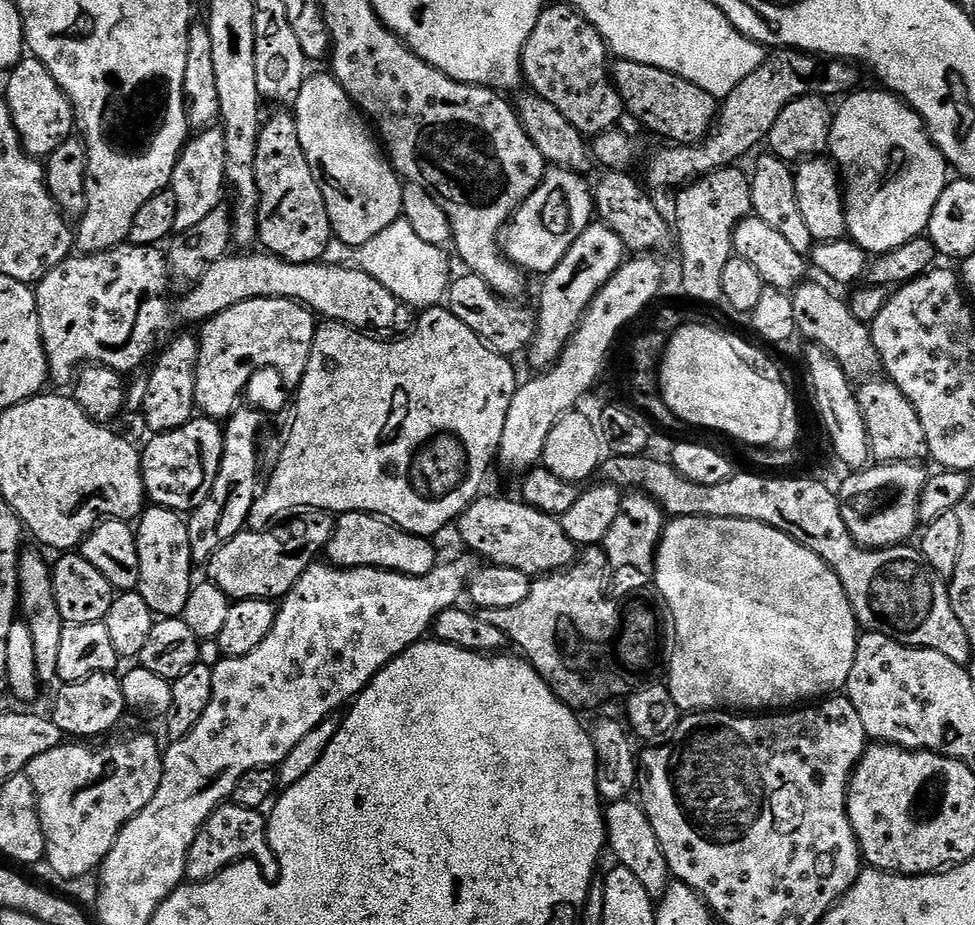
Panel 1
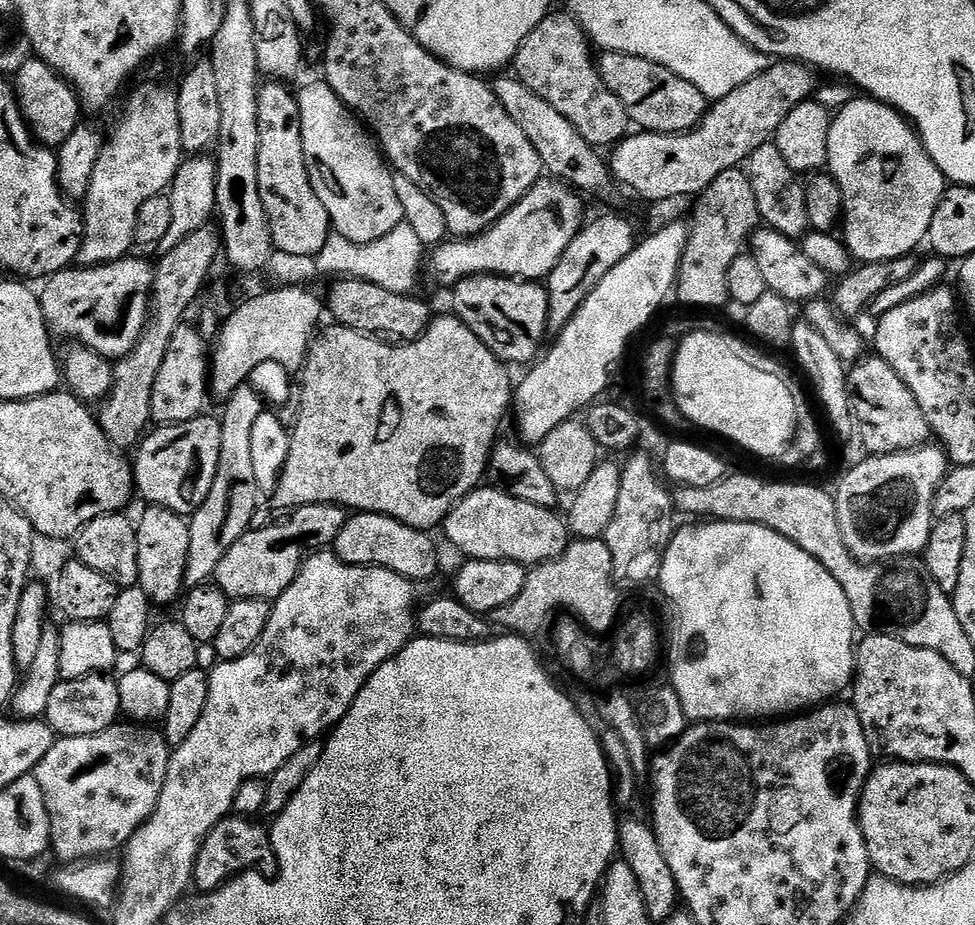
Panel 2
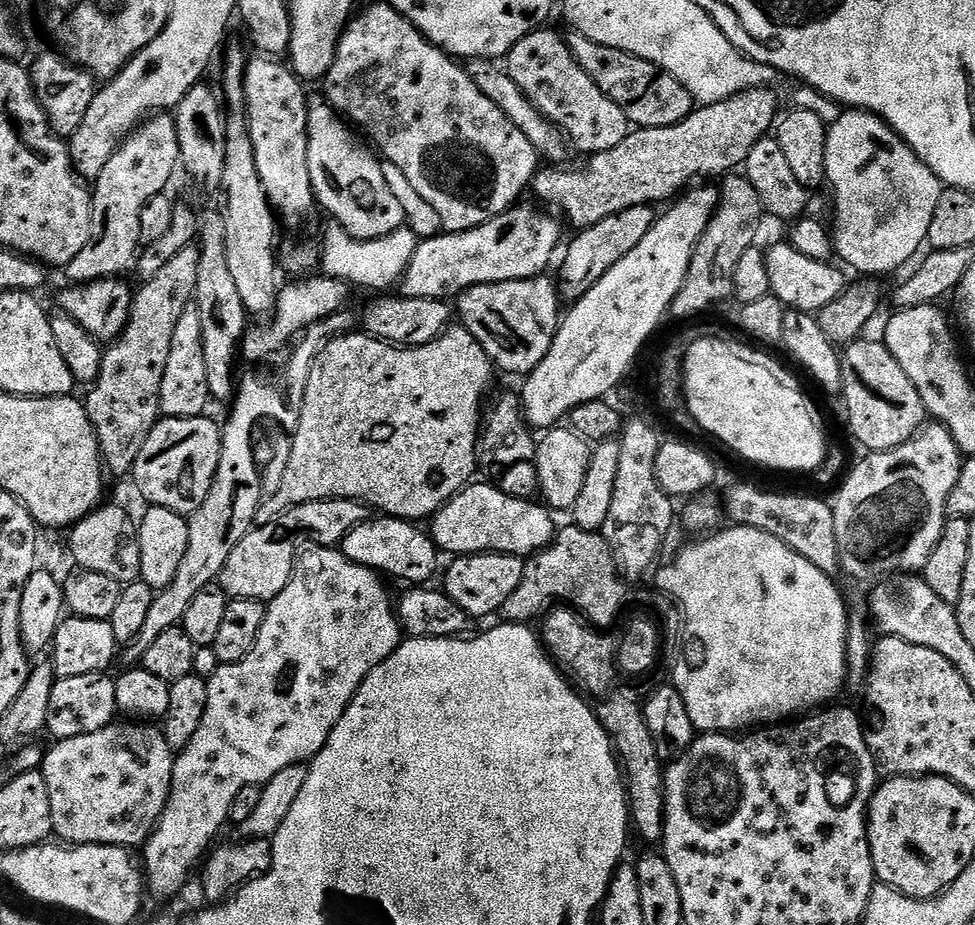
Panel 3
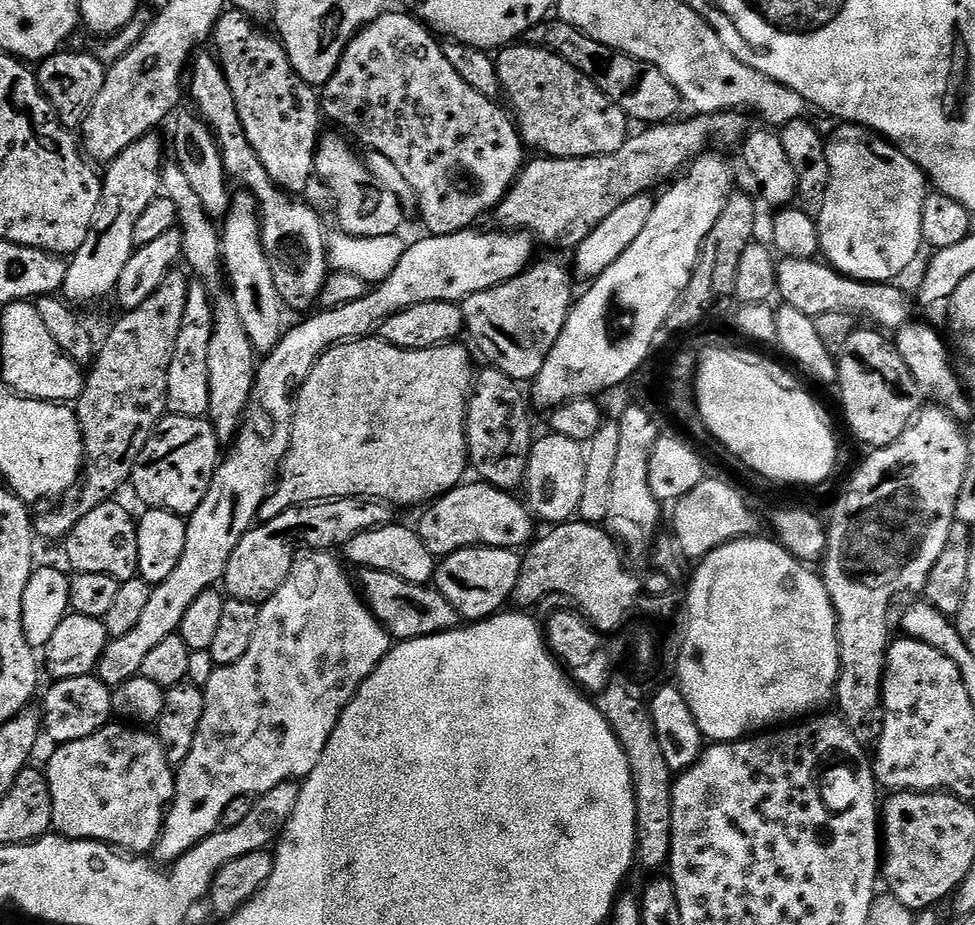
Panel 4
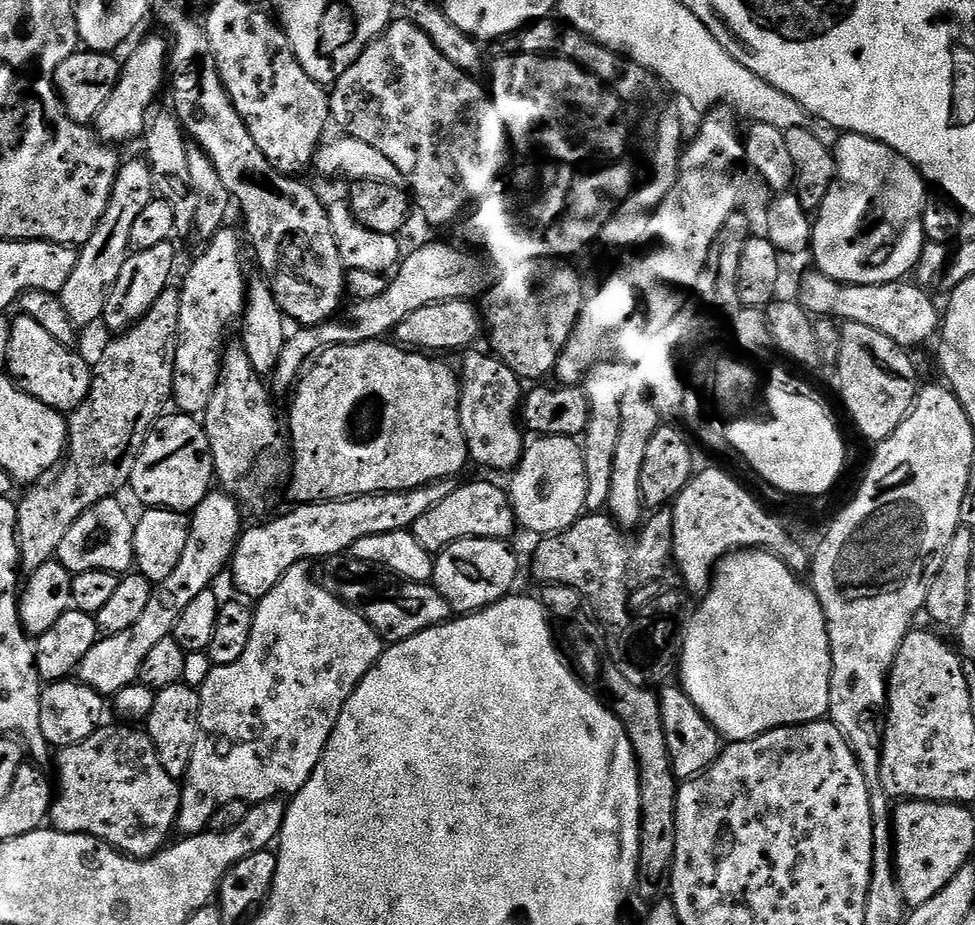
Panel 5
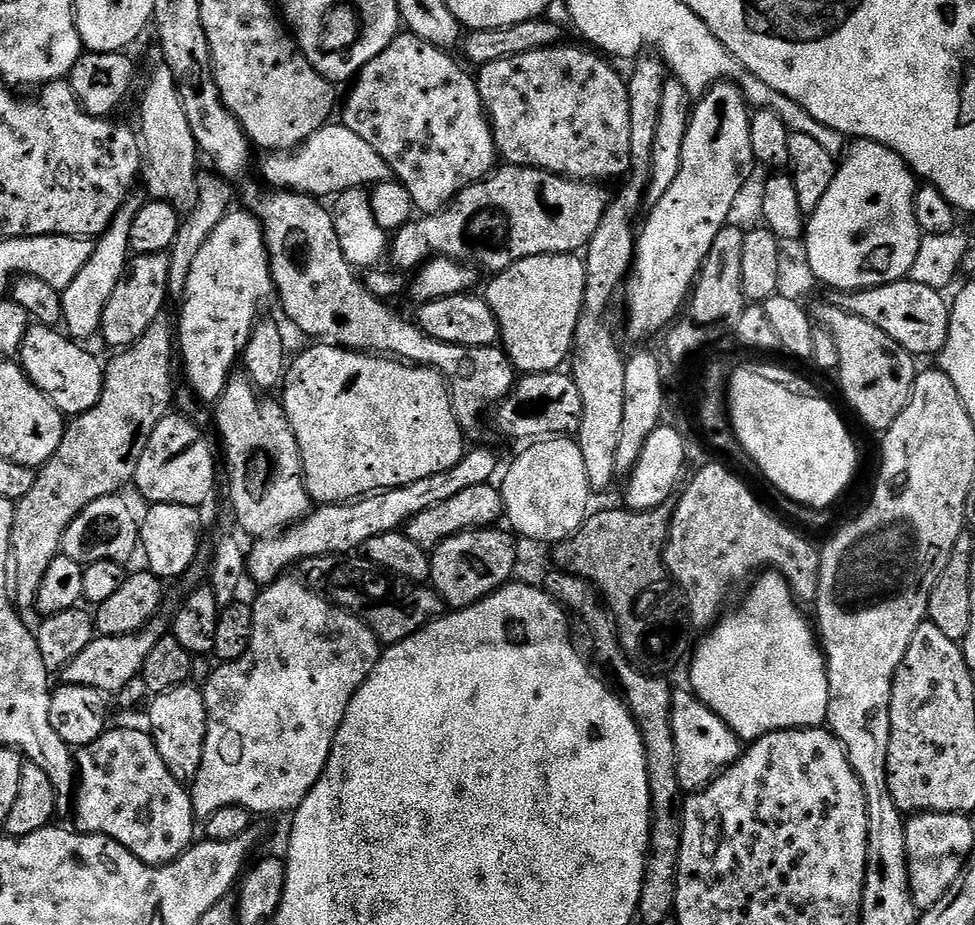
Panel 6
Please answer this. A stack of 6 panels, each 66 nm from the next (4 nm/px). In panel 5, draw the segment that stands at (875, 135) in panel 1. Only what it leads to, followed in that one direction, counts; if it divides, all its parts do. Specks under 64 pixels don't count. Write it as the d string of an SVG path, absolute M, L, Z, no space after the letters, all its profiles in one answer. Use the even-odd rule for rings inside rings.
M846 132L841 135L840 141L836 143L834 149L836 157L836 181L832 187L828 189L826 198L822 202L822 206L818 209L814 216L812 226L812 246L810 256L816 259L815 267L819 271L824 272L830 278L834 278L843 284L895 284L903 281L904 276L915 269L918 258L922 254L926 243L924 231L922 230L922 210L926 203L926 195L924 196L924 188L926 189L926 181L914 165L908 160L903 160L895 150L890 146L886 146L882 142L878 142L869 136L863 136L857 132Z

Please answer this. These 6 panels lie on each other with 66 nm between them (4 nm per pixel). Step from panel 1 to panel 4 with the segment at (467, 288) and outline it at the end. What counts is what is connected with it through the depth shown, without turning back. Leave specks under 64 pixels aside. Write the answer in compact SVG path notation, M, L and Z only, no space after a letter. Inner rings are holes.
M533 263L524 269L524 273L512 280L502 282L490 290L482 290L478 294L470 294L462 302L464 309L464 324L467 335L476 339L476 344L489 356L491 363L500 368L510 378L521 382L535 381L537 374L546 366L546 358L550 350L554 350L554 344L558 342L558 336L566 326L566 320L572 313L574 295L572 296L573 277L560 264Z

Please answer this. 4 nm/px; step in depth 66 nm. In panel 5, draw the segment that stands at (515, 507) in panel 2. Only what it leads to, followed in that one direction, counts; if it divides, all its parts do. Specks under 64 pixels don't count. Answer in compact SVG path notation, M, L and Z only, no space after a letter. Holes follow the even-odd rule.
M472 480L469 484L461 483L454 494L449 494L438 506L426 510L418 522L414 522L411 534L422 542L427 552L438 554L448 544L466 538L490 538L508 540L512 531L517 531L516 515L512 509L512 500L503 487L491 484L488 480Z

